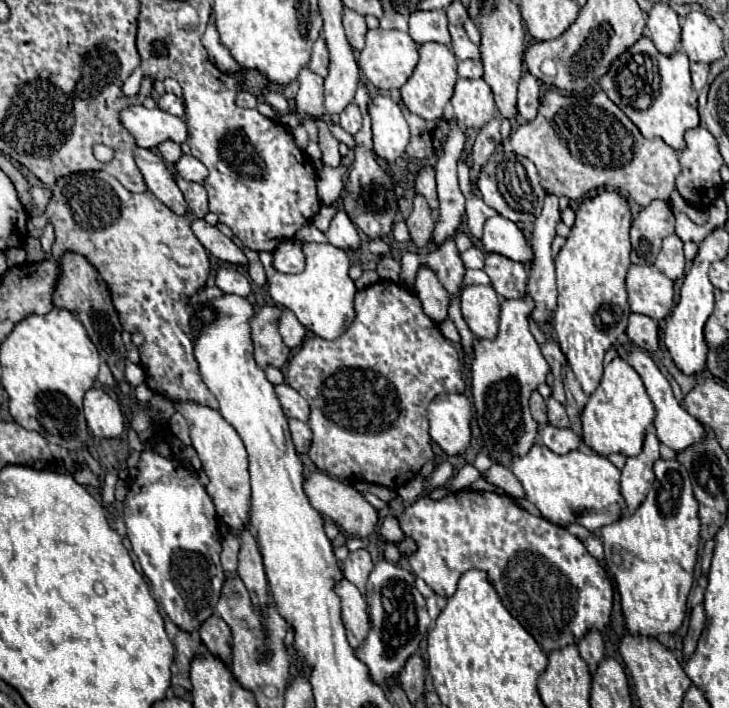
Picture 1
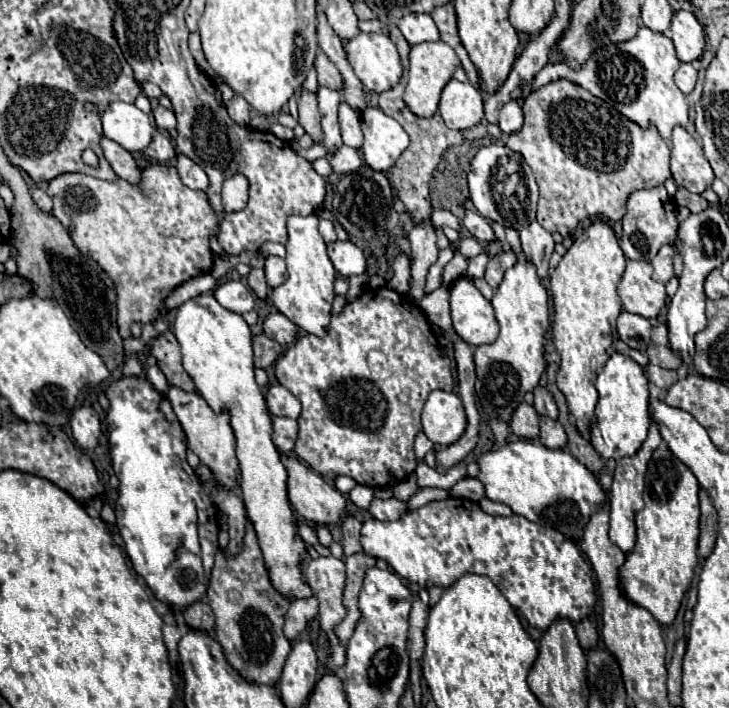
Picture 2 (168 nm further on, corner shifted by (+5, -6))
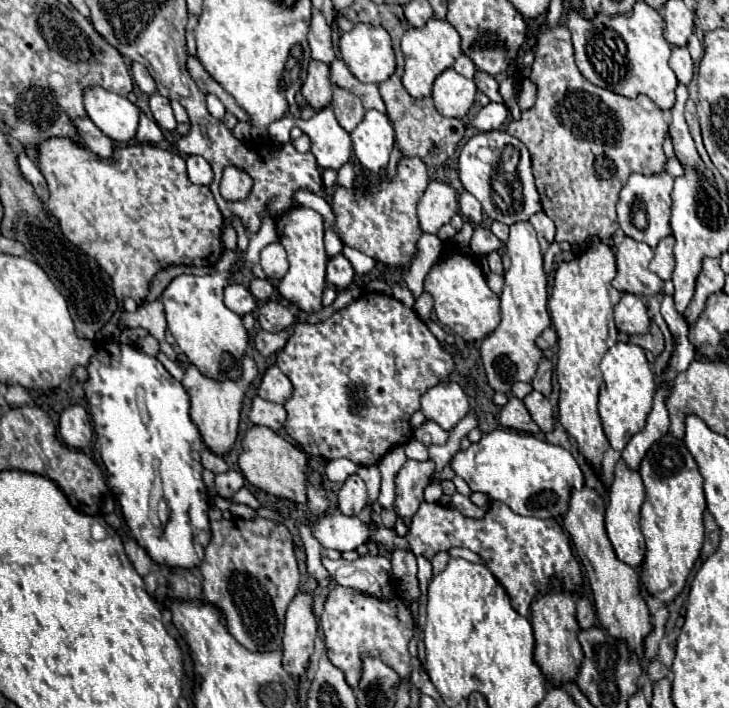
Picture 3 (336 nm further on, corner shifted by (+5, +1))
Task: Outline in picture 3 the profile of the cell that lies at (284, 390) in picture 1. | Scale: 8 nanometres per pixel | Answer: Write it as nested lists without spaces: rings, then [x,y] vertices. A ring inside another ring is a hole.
[[[277,366],[267,368],[267,372],[261,380],[261,386],[259,386],[259,396],[269,402],[285,404],[291,398],[291,394],[293,394],[291,380]]]

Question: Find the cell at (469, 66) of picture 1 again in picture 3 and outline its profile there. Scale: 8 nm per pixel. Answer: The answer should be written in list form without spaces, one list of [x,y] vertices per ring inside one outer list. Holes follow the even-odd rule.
[[[461,54],[461,56],[455,60],[453,70],[457,70],[459,74],[463,74],[465,78],[473,78],[473,74],[475,74],[475,64],[473,64],[465,54]]]

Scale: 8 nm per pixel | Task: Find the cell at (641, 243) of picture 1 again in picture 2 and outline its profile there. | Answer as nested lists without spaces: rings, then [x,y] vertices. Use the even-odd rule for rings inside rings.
[[[651,187],[651,189],[637,189],[627,199],[627,213],[623,217],[623,233],[621,233],[621,249],[627,259],[641,259],[651,261],[661,245],[673,243],[677,235],[677,217],[675,217],[675,199],[667,195],[665,187]]]

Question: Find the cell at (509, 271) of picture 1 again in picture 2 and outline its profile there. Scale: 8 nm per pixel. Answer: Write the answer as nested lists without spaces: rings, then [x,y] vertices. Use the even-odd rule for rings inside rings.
[[[511,251],[511,253],[499,253],[499,255],[491,257],[491,261],[489,261],[489,265],[487,265],[487,271],[485,271],[485,281],[487,281],[493,289],[497,289],[499,283],[501,283],[501,279],[503,279],[503,275],[505,275],[505,271],[507,271],[509,267],[513,267],[515,261],[517,261],[517,255],[515,255],[513,251]]]

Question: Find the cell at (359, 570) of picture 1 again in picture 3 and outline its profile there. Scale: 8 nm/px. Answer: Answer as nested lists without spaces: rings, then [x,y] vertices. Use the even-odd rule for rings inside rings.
[[[353,474],[345,480],[345,484],[339,490],[339,510],[347,516],[357,516],[367,502],[367,486],[365,482]]]

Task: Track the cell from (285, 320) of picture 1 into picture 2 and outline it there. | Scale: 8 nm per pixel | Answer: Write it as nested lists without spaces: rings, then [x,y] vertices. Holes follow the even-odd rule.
[[[269,313],[263,321],[263,333],[269,335],[269,339],[281,343],[281,345],[289,345],[295,341],[297,335],[297,327],[281,313]]]

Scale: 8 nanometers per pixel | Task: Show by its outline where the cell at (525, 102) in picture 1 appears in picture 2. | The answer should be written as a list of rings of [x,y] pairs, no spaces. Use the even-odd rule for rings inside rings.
[[[509,101],[509,103],[501,109],[497,127],[499,127],[505,135],[511,135],[511,133],[519,131],[521,125],[523,125],[523,115],[521,115],[519,103],[517,103],[517,101]]]

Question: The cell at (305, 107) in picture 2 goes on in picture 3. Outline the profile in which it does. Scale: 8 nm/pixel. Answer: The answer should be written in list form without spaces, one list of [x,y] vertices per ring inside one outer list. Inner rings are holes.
[[[311,60],[307,80],[301,86],[301,94],[305,102],[315,110],[325,108],[325,104],[331,102],[331,88],[333,84],[329,82],[329,66],[323,62]]]

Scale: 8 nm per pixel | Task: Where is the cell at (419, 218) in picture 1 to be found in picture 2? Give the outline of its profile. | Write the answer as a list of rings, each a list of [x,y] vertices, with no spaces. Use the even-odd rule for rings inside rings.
[[[391,25],[389,37],[391,37],[393,43],[397,45],[397,51],[399,51],[399,55],[401,55],[401,63],[403,63],[403,67],[405,67],[405,73],[403,73],[403,79],[401,79],[395,87],[391,87],[389,91],[379,93],[377,105],[379,105],[379,109],[381,109],[385,115],[393,117],[393,119],[407,131],[407,135],[409,135],[409,139],[411,139],[409,147],[401,153],[401,157],[397,159],[397,163],[393,165],[393,169],[389,171],[389,179],[391,179],[391,185],[393,185],[395,195],[405,203],[411,219],[413,219],[415,223],[421,223],[421,221],[427,221],[429,215],[431,215],[429,179],[431,179],[435,167],[439,165],[441,155],[445,153],[445,149],[449,149],[449,147],[453,147],[453,145],[461,145],[461,143],[463,143],[463,135],[461,135],[461,131],[449,129],[449,127],[443,123],[443,119],[441,119],[439,113],[435,113],[435,115],[429,117],[429,119],[423,119],[423,117],[413,115],[413,113],[407,109],[407,105],[405,105],[405,101],[403,101],[403,89],[405,89],[405,75],[407,75],[407,67],[409,67],[409,59],[407,59],[409,43],[405,41],[405,37],[401,35],[401,31],[399,31],[395,25]]]

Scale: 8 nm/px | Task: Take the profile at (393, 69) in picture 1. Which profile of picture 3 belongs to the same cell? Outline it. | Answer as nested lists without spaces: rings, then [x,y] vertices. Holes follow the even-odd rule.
[[[357,24],[351,32],[341,34],[339,52],[361,82],[379,84],[395,72],[391,36],[381,26]]]

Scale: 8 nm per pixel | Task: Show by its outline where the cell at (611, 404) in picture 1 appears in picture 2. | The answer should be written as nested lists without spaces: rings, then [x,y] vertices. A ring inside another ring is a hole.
[[[613,353],[605,363],[595,383],[599,391],[599,403],[591,425],[591,445],[605,459],[621,459],[635,455],[649,431],[649,381],[637,361],[627,355]]]

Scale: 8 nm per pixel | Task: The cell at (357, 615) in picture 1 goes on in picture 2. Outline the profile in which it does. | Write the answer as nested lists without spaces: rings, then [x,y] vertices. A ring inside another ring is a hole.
[[[317,557],[305,565],[305,579],[319,599],[319,625],[337,643],[333,627],[345,617],[343,589],[345,589],[345,563],[335,557]]]

